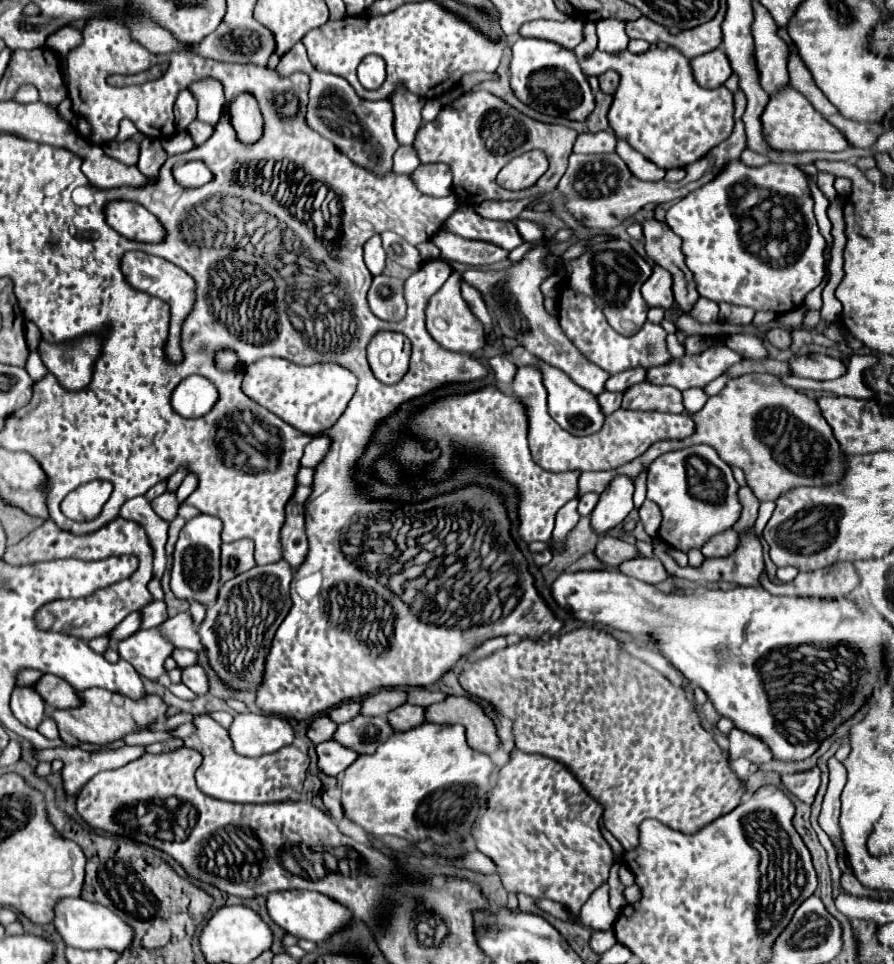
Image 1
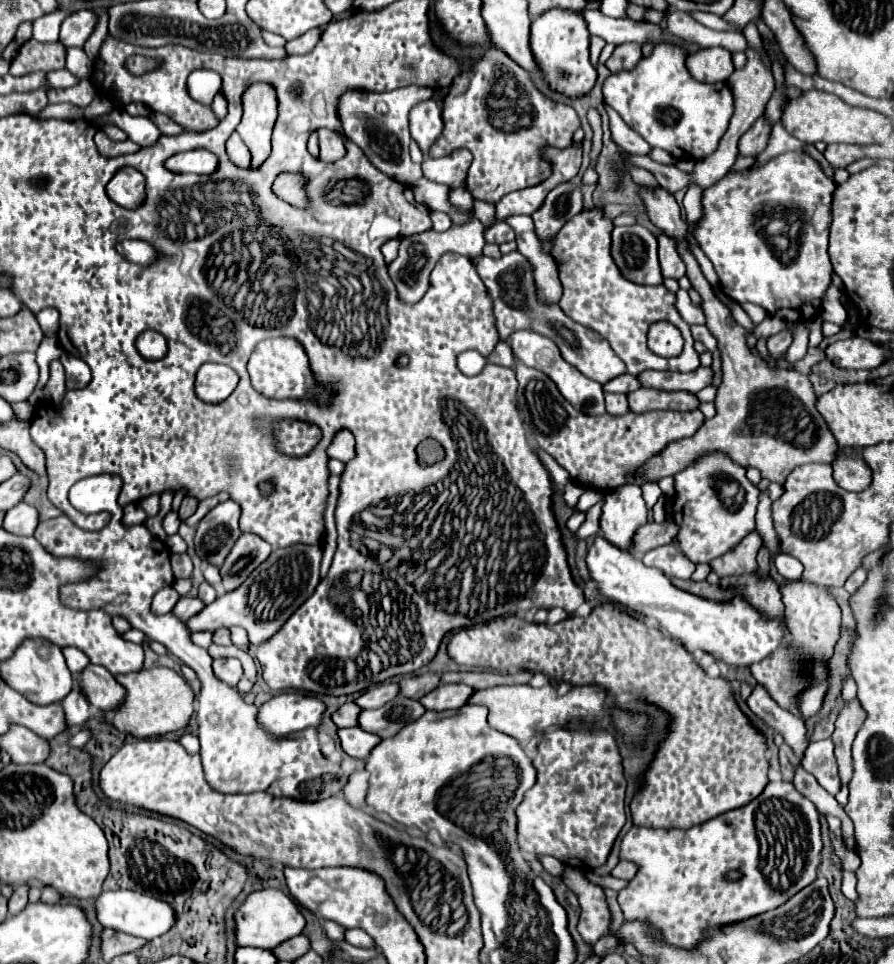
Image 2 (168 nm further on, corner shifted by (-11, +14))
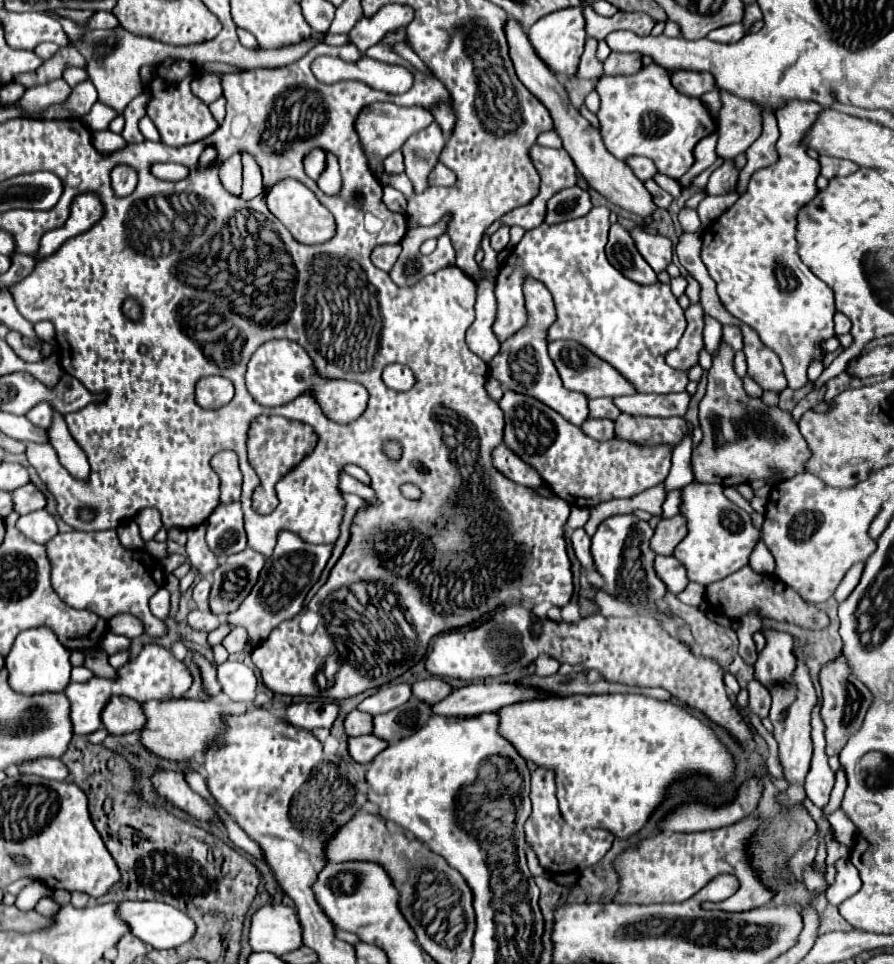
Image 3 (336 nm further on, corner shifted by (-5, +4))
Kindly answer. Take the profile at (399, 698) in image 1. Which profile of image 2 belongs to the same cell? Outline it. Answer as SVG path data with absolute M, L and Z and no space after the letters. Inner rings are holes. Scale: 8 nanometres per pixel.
M428 672L422 676L408 676L400 682L400 694L408 698L422 698L440 684L440 674Z

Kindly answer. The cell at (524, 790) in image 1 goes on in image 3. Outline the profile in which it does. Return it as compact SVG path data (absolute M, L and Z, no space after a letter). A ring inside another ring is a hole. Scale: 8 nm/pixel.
M538 766L532 772L532 814L526 820L526 846L534 850L534 854L540 860L540 866L548 874L572 874L582 868L594 866L604 858L604 854L610 850L614 842L614 834L602 828L584 828L574 830L570 828L558 810L556 800L556 784L554 784L554 772L548 772L546 768Z

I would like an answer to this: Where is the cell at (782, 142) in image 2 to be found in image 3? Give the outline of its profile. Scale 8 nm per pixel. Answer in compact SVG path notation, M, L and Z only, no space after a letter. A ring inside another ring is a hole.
M738 190L722 194L722 196L706 196L698 206L698 216L702 220L702 228L710 226L714 222L714 218L720 216L722 212L726 212L726 208L730 208L738 198L740 198Z

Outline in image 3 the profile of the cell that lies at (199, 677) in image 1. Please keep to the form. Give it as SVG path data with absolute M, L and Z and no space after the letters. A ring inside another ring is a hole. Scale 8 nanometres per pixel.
M224 662L218 666L218 682L222 692L236 702L252 702L256 696L256 676L242 662Z

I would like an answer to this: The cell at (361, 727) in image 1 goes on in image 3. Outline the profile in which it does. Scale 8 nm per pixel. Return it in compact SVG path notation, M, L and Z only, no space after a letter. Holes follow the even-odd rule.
M410 698L404 706L394 708L386 714L374 716L374 730L372 734L386 740L388 744L398 742L410 734L414 734L418 728L422 728L428 718L432 716L432 710L428 704Z

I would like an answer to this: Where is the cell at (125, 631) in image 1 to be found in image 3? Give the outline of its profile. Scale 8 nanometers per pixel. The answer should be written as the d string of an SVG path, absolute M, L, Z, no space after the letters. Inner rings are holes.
M160 588L152 598L150 598L150 612L160 618L166 620L170 614L170 592L166 588Z

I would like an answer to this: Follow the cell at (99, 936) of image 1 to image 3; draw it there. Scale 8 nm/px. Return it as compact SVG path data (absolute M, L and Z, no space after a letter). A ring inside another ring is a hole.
M126 900L118 904L118 916L126 922L132 936L138 936L138 940L150 944L152 948L176 948L184 942L188 942L194 936L194 922L186 916L186 912L176 910L174 906L168 906L164 902L136 902Z

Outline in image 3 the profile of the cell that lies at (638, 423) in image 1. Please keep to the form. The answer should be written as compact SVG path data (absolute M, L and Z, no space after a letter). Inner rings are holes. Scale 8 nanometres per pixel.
M510 390L504 392L500 406L506 418L504 444L532 464L552 492L570 506L592 508L606 500L636 496L646 488L654 488L654 484L662 484L670 472L674 450L670 444L656 444L650 448L618 438L602 442L590 440L590 436L584 436L578 426L564 420L550 406Z

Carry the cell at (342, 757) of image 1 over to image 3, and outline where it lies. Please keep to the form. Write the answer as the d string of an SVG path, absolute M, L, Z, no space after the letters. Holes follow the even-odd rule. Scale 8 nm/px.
M374 734L358 736L358 738L348 738L348 754L358 762L358 764L368 764L374 760L376 754L380 754L388 742L376 738Z

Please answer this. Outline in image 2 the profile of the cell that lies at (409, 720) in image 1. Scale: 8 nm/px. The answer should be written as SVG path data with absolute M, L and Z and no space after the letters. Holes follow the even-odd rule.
M440 684L436 690L420 698L420 702L426 710L456 710L468 704L474 692L476 690L466 684Z

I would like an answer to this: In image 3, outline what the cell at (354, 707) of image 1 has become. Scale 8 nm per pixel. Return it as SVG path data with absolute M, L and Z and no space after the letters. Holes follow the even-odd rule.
M396 684L396 686L386 686L380 688L376 694L368 696L366 700L362 700L358 704L358 710L370 714L370 716L378 716L384 712L390 712L398 706L402 706L404 702L408 702L412 696L410 686L408 684Z

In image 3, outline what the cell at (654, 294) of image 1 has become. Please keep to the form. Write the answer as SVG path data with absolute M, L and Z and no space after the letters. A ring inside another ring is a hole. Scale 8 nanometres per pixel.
M634 228L630 230L632 238L636 240L636 246L638 250L642 252L644 260L652 266L652 270L656 274L660 274L662 270L666 270L666 266L672 262L672 242L666 238L666 236L660 236L660 234L646 234L644 230L640 228Z

